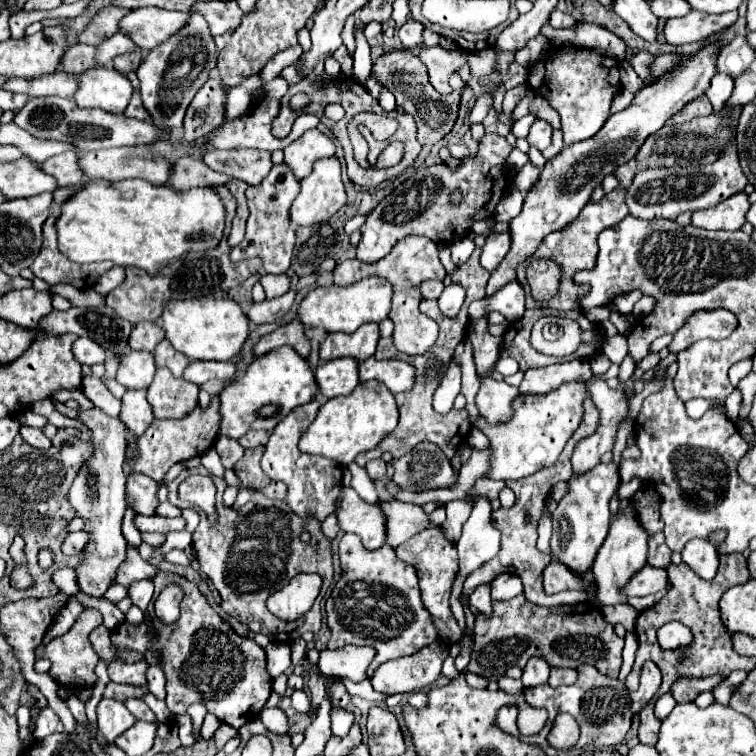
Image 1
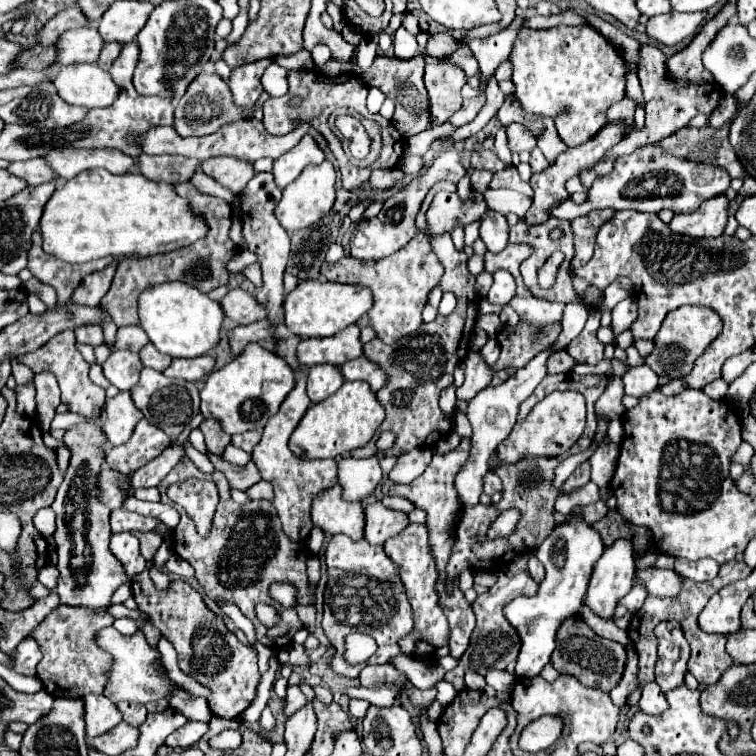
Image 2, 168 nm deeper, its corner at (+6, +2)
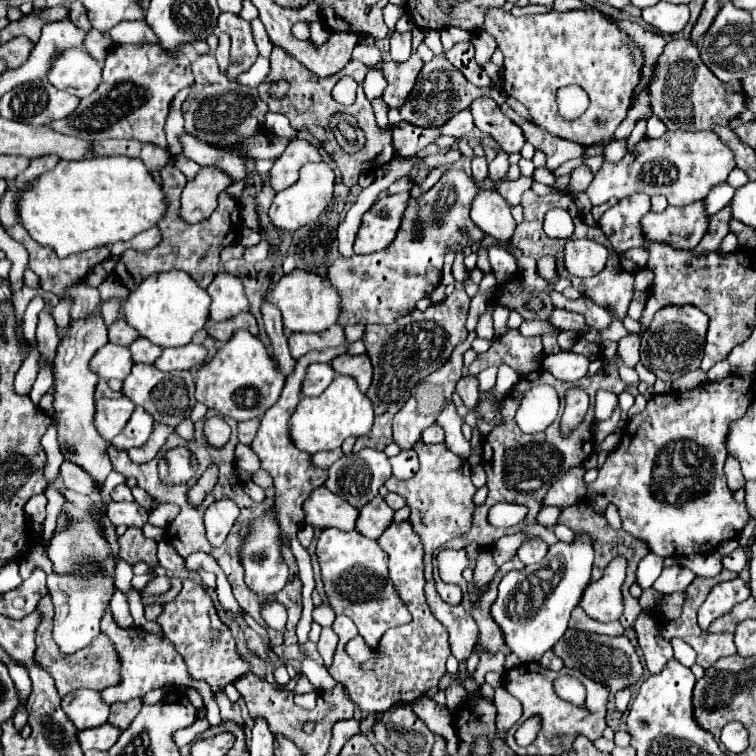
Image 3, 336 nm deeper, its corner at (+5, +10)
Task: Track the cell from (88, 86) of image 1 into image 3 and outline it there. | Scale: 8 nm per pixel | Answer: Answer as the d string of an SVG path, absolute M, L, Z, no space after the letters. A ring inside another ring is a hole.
M71 47L61 51L47 71L47 79L61 91L75 97L87 97L101 81L101 65L83 51L83 47Z

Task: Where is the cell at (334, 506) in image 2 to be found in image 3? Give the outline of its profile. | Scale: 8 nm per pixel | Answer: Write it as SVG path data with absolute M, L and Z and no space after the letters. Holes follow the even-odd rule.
M317 487L303 503L303 511L305 523L319 529L337 527L341 531L355 529L355 517L359 513L355 507L347 505L347 501L335 497L327 487Z

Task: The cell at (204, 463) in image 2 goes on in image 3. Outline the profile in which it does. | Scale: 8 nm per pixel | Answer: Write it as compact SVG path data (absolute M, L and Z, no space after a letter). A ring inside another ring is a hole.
M133 365L131 373L123 381L123 393L139 407L147 409L147 413L153 415L155 421L175 427L181 419L191 415L195 401L195 385L193 375L189 371L175 371L175 373L163 373L155 369L153 365Z

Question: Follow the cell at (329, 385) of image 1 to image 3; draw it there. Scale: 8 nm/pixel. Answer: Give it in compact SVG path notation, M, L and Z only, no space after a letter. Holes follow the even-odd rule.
M313 363L307 367L307 375L301 385L301 393L307 397L317 397L331 385L333 377L335 377L335 371L331 369L329 363Z

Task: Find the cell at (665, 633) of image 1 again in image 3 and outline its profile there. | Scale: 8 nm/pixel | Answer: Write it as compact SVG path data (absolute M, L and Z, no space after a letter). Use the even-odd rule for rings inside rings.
M643 611L633 623L633 631L637 633L637 643L645 655L647 669L651 673L659 673L665 667L665 663L673 657L673 649L669 641L659 635L653 613Z

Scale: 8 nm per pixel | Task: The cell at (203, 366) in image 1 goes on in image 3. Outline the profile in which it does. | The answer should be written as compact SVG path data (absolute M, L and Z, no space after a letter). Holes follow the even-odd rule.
M183 345L179 349L163 349L161 357L153 363L159 371L179 371L179 369L193 369L203 365L205 361L205 347L203 345Z

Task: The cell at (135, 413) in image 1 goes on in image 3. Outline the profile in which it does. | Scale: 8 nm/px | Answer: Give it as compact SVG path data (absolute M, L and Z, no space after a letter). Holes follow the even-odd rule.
M97 399L95 401L95 429L109 443L115 435L119 435L129 421L135 405L131 399Z

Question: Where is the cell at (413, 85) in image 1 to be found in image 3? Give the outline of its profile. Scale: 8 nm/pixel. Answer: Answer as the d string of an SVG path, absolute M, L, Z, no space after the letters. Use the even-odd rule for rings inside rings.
M411 55L405 63L383 61L383 75L387 79L383 101L389 107L403 105L403 101L407 99L407 93L411 93L411 87L415 85L415 77L419 75L421 67L423 67L423 61L419 55Z

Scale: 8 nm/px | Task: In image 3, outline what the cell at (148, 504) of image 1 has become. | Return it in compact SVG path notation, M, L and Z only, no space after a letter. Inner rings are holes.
M63 461L59 473L61 473L63 485L67 489L73 489L73 491L85 493L85 495L95 495L95 485L91 485L91 477L87 477L87 473L83 473L83 469L79 469L77 465Z

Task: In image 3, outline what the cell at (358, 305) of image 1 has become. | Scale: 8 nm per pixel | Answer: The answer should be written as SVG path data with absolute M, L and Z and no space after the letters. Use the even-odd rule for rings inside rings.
M295 269L287 275L281 275L273 287L265 293L265 299L279 307L283 317L283 327L287 331L311 331L319 333L333 325L339 317L339 295L331 285L327 285L317 273Z

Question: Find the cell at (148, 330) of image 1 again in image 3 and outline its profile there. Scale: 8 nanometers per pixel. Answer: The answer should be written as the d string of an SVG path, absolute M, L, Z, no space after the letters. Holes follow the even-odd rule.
M119 317L111 327L109 327L109 343L115 343L115 345L131 345L131 341L135 341L139 335L135 333L135 329L131 329L123 317Z

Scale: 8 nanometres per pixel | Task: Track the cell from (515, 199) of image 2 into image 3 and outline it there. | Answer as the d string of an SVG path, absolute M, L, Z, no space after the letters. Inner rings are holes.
M710 130L704 131L667 131L661 139L643 139L633 153L627 153L619 163L603 163L603 167L595 173L589 189L589 201L593 205L601 205L611 197L623 199L633 193L647 193L647 195L665 195L669 205L689 205L695 201L703 201L711 187L723 183L731 169L735 169L733 151L717 137L717 133Z

